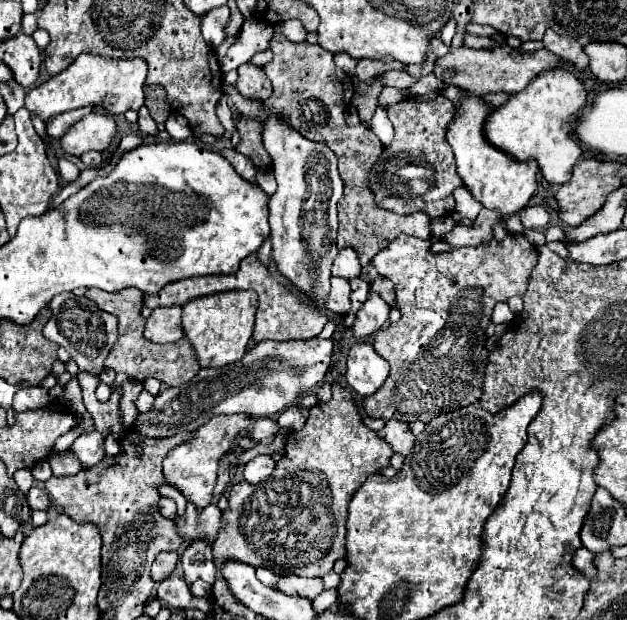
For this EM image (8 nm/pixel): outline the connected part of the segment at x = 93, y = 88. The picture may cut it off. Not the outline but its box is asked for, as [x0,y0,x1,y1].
[26,53,148,121]

